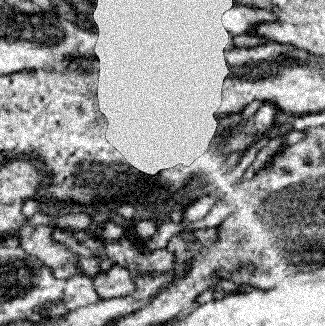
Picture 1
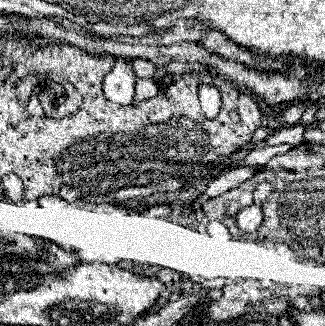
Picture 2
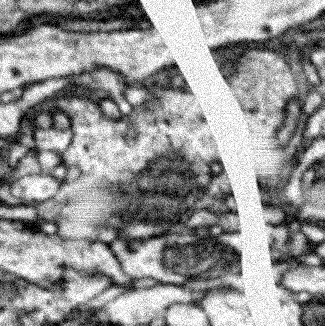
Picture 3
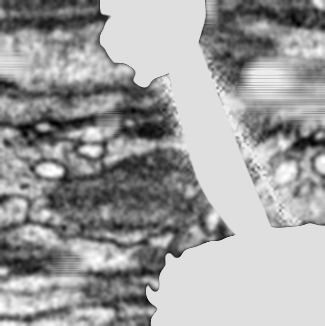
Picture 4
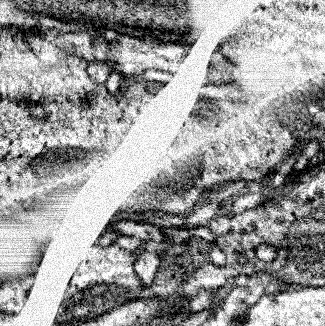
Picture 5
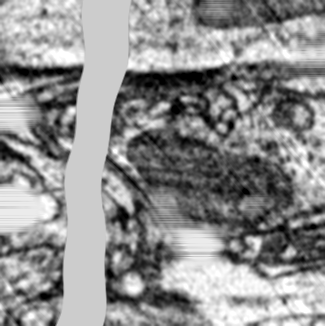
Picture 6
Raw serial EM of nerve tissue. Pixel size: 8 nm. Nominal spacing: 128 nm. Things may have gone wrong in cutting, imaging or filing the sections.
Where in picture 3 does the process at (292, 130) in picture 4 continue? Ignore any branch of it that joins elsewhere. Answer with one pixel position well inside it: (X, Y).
(323, 147)

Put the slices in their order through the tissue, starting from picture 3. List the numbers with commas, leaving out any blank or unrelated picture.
3, 4, 6, 2, 5, 1

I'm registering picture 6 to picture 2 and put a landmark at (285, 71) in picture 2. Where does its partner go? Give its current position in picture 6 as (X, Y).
(17, 81)

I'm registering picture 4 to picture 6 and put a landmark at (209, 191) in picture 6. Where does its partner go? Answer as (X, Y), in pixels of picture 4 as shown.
(116, 200)

